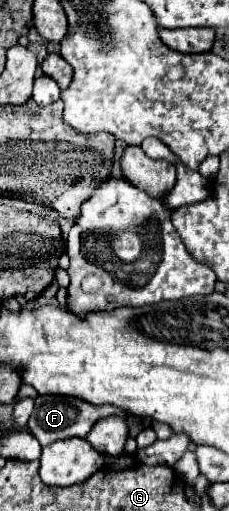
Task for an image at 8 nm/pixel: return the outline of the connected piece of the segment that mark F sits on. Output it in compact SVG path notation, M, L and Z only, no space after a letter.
M38 395L34 413L28 419L28 429L42 445L50 445L66 437L86 437L98 419L104 419L110 415L126 417L126 413L114 405L92 405L88 401L66 397L66 395Z

